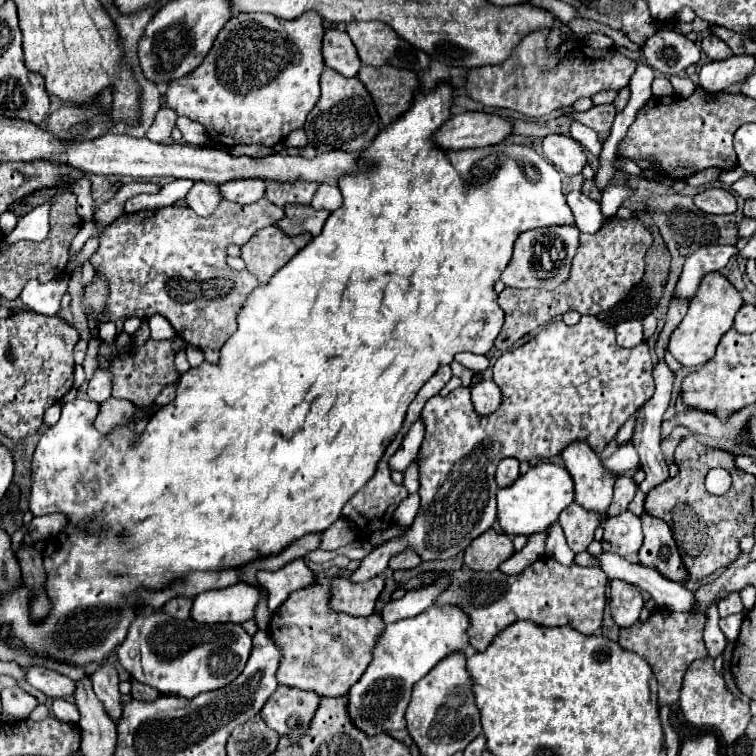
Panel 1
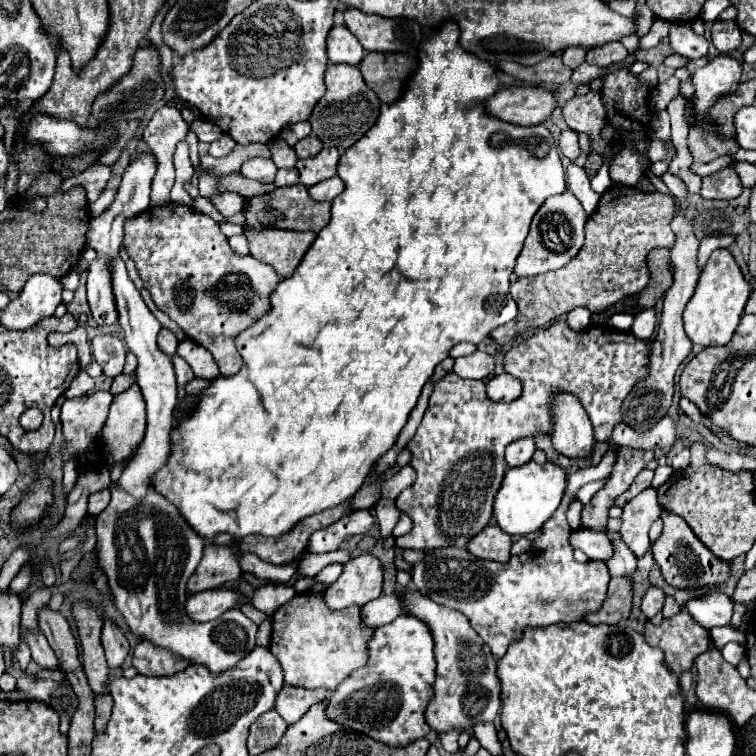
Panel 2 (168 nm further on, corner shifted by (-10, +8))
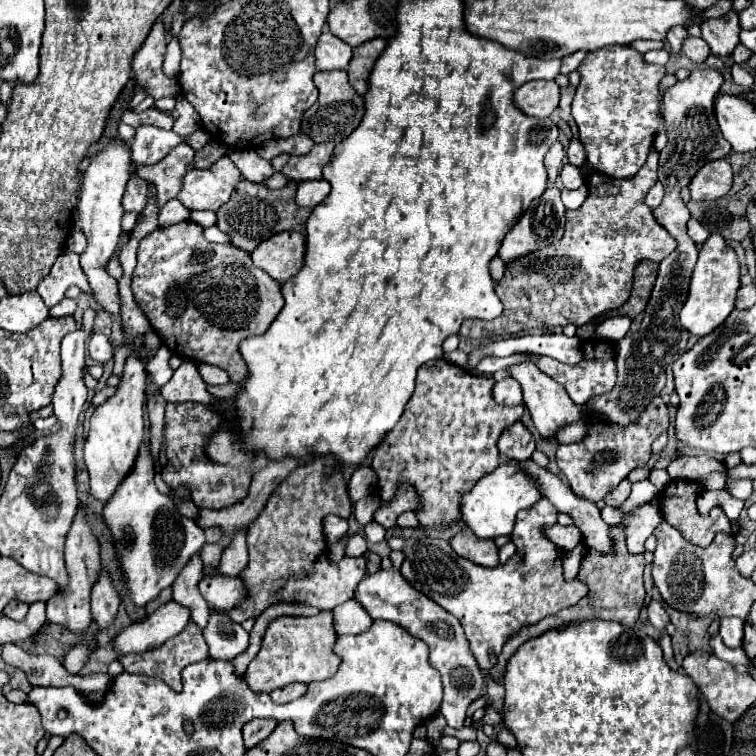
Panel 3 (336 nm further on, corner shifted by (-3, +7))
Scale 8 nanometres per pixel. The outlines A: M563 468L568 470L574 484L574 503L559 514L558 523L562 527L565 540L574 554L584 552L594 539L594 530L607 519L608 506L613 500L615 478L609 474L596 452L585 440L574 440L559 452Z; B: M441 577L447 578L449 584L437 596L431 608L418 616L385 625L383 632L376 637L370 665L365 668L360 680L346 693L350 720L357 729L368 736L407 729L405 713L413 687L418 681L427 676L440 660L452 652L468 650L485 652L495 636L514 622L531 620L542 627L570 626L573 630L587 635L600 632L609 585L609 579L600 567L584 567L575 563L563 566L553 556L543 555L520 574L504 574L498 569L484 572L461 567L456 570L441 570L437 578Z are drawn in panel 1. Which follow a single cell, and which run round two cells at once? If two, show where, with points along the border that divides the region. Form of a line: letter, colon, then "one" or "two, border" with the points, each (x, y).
A: two, border (574, 503), (586, 510), (594, 510), (602, 519)
B: two, border (433, 605), (456, 606), (468, 618), (466, 632), (470, 649)

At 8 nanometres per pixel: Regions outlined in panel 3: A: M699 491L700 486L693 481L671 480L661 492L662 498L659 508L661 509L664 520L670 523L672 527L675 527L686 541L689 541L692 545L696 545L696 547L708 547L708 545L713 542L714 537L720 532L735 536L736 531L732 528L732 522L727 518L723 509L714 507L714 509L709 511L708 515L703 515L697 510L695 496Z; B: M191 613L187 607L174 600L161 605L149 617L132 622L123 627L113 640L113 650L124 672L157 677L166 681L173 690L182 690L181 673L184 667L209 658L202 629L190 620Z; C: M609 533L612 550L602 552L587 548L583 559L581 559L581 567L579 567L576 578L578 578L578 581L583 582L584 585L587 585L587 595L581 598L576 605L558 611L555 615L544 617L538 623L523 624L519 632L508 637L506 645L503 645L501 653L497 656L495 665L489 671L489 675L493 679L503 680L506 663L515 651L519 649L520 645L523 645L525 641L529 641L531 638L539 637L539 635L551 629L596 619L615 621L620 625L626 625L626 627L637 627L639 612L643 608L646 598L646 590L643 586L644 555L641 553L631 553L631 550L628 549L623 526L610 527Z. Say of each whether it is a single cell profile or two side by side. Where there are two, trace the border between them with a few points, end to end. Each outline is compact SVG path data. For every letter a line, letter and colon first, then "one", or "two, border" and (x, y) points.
A: one
B: two, border (189, 619), (177, 634), (170, 636), (160, 645), (142, 652), (128, 652), (118, 658)
C: one

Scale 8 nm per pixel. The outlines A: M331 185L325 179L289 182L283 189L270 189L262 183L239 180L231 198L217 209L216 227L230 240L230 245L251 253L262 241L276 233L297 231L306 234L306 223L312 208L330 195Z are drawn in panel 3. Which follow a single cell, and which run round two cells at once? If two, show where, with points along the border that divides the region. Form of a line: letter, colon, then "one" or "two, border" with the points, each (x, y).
A: two, border (298, 182), (295, 191), (295, 201), (300, 206), (309, 206), (311, 208)

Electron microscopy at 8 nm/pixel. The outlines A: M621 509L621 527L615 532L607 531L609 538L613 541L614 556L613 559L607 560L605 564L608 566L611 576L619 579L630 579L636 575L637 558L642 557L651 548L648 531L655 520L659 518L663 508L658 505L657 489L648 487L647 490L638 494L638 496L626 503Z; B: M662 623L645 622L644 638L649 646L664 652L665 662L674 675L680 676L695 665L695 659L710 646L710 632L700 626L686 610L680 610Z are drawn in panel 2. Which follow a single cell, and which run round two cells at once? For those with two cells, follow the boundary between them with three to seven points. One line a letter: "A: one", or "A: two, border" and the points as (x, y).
A: two, border (617, 531), (618, 538), (637, 557)
B: one

